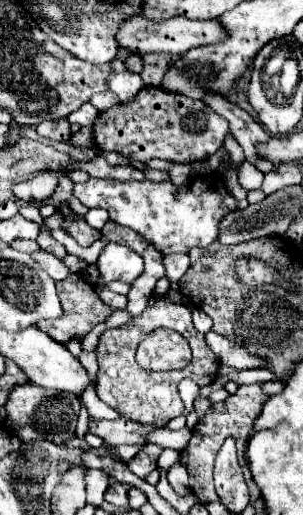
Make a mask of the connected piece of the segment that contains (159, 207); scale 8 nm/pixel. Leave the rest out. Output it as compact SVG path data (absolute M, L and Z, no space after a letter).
M202 175L194 179L188 187L176 189L168 183L152 181L114 181L114 179L94 179L74 185L74 195L86 207L102 207L110 213L110 219L138 231L144 235L162 255L168 253L188 253L192 247L208 247L218 237L220 219L236 211L236 199L228 193L222 175Z

